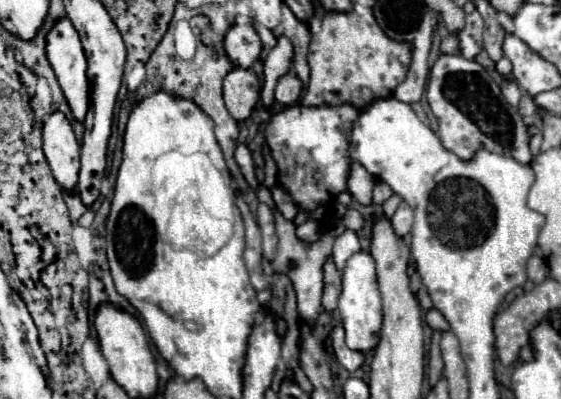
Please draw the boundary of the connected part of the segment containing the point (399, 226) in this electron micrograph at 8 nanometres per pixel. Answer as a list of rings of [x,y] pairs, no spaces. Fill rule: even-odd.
[[[401,201],[399,209],[395,211],[395,215],[391,217],[391,223],[393,223],[393,229],[399,237],[405,237],[409,231],[411,231],[411,225],[413,225],[413,209]]]

